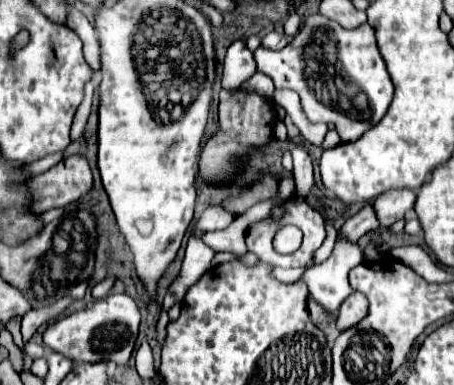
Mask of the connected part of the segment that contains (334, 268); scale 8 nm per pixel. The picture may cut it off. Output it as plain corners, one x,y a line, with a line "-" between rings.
337,236
335,248
331,256
305,270
301,280
309,286
309,294
329,312
337,312
341,302
353,294
353,288
349,286
349,270
363,262
363,254
359,244
353,244
345,240
345,236

